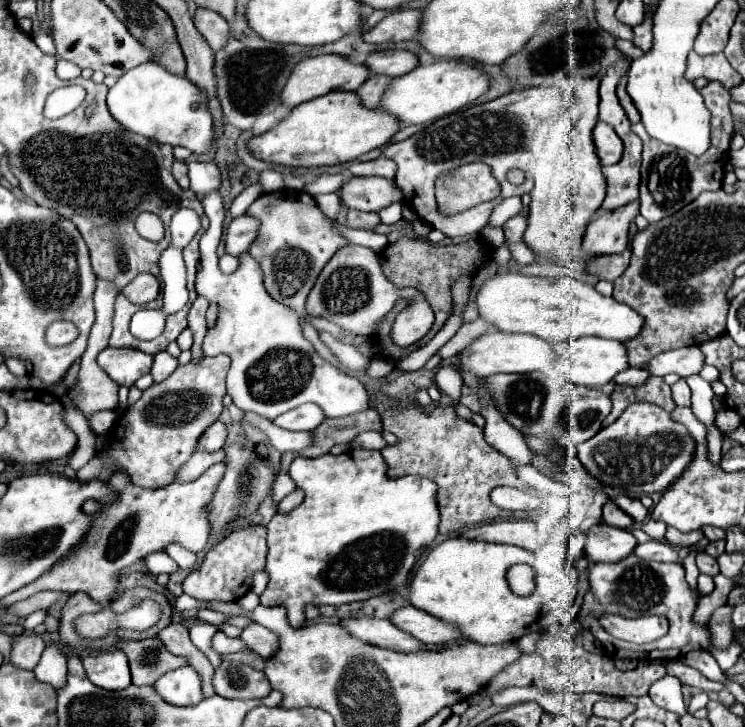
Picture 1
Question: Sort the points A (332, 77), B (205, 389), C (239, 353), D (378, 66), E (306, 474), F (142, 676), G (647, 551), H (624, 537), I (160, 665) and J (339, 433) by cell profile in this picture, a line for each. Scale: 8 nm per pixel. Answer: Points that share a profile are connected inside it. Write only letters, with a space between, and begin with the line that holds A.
A
B
C
D
E
F I
G
H
J

